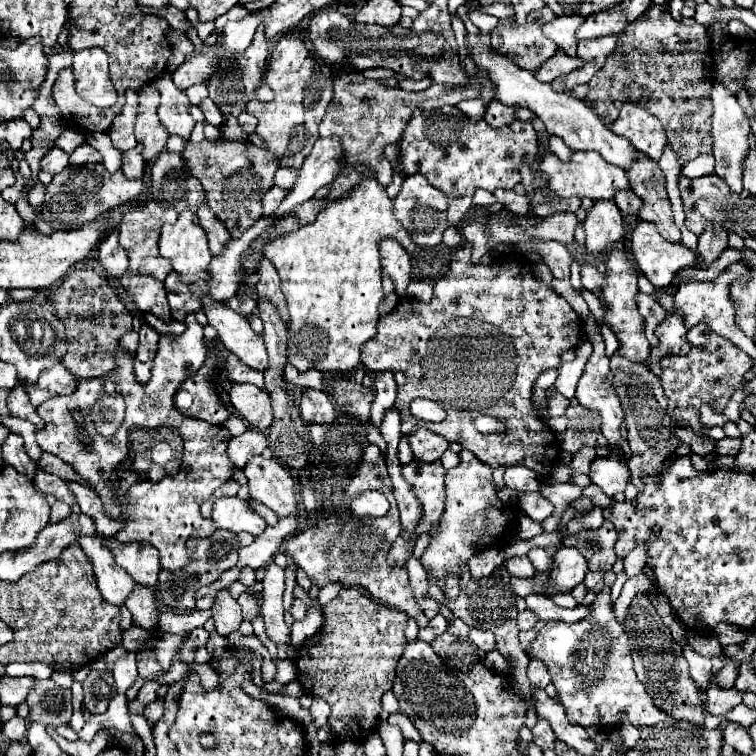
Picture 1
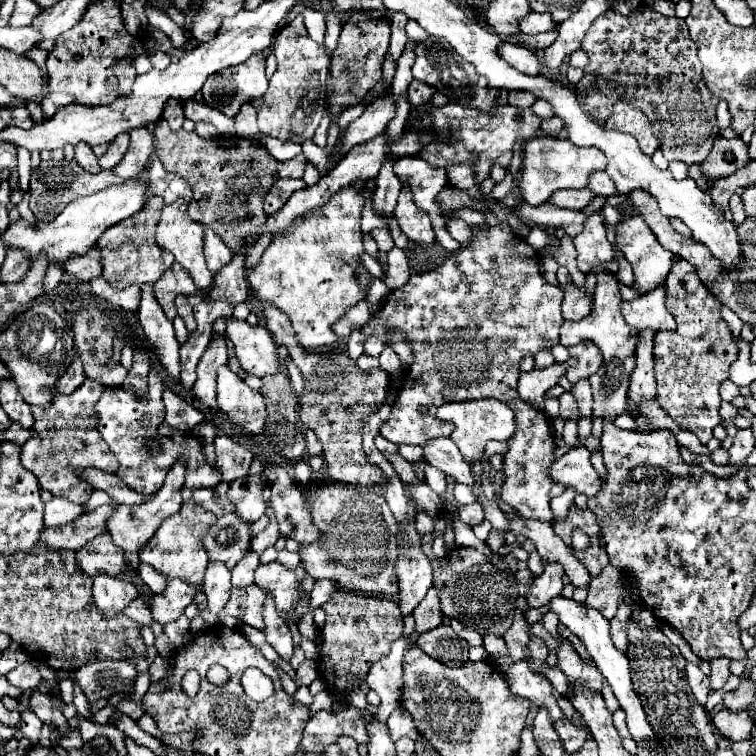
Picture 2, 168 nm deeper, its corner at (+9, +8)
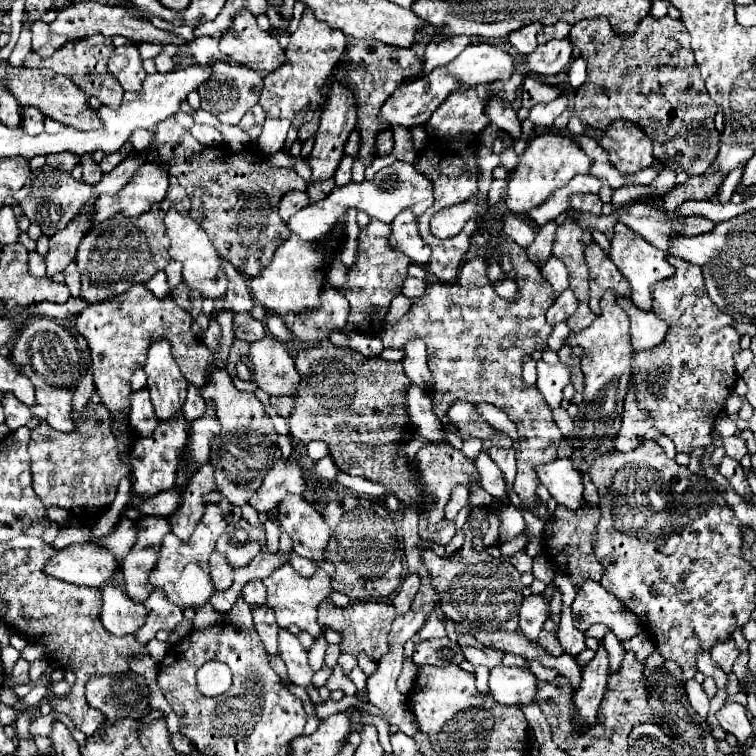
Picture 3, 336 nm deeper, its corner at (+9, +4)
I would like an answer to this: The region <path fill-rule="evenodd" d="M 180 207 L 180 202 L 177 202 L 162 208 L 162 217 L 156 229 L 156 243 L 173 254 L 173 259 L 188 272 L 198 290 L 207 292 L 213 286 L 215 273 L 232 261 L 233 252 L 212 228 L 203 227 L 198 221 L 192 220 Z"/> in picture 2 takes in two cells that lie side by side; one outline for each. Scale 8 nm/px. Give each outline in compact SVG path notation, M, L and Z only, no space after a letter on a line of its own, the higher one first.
M177 202L162 208L162 217L156 229L156 243L163 250L173 254L173 259L176 263L181 264L181 268L184 268L185 272L188 272L198 290L207 292L213 286L215 273L207 268L203 251L205 241L203 225L192 220L192 217L188 216L187 212L182 212L180 207L180 202Z
M203 227L203 230L205 234L203 251L207 268L211 272L217 273L232 261L233 252L222 242L216 232L212 231L212 228Z

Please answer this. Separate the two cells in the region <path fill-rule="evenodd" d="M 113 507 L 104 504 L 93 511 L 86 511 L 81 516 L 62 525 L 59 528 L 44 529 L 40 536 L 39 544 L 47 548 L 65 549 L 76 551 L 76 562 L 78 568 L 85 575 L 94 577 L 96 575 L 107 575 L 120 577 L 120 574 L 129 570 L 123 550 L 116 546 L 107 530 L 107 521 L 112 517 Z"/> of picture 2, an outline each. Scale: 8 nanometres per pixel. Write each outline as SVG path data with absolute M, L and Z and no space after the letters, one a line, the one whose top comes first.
M104 504L93 511L86 511L81 516L59 528L44 529L39 544L47 548L78 551L88 542L104 533L108 533L107 521L112 517L113 507Z
M104 533L76 551L78 568L85 575L120 577L129 570L123 550L116 546L109 533Z

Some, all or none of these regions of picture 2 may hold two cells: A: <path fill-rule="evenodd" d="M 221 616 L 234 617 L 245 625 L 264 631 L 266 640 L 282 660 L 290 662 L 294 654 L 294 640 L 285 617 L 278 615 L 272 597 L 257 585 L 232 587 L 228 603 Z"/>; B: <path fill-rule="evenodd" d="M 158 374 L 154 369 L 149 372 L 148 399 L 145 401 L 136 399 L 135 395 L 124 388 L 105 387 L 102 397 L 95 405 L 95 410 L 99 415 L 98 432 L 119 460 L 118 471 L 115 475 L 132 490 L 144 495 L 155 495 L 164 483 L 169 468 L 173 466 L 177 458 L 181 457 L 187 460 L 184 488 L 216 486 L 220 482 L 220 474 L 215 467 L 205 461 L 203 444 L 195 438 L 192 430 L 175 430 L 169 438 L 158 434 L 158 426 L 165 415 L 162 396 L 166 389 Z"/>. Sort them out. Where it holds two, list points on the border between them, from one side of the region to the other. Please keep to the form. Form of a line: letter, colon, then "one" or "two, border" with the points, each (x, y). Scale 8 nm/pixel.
A: two, border (267, 595), (262, 606), (263, 630)
B: one

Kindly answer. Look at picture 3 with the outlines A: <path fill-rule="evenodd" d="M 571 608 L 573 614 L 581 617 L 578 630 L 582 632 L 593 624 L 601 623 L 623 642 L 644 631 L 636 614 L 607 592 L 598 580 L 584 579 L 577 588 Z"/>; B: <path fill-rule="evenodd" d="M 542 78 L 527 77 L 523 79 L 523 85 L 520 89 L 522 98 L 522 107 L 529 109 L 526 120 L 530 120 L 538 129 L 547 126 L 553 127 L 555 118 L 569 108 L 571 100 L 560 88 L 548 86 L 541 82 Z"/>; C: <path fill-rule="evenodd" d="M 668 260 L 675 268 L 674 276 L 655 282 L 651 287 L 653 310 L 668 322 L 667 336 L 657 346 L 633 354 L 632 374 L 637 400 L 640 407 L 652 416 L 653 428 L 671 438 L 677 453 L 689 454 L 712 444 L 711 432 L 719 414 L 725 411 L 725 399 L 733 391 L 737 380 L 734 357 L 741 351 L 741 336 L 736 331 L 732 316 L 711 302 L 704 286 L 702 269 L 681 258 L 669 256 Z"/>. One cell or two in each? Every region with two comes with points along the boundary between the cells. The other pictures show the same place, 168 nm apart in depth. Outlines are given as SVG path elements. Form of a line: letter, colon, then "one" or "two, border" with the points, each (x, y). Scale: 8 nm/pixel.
A: one
B: two, border (562, 93), (545, 103), (536, 103), (529, 109)
C: one

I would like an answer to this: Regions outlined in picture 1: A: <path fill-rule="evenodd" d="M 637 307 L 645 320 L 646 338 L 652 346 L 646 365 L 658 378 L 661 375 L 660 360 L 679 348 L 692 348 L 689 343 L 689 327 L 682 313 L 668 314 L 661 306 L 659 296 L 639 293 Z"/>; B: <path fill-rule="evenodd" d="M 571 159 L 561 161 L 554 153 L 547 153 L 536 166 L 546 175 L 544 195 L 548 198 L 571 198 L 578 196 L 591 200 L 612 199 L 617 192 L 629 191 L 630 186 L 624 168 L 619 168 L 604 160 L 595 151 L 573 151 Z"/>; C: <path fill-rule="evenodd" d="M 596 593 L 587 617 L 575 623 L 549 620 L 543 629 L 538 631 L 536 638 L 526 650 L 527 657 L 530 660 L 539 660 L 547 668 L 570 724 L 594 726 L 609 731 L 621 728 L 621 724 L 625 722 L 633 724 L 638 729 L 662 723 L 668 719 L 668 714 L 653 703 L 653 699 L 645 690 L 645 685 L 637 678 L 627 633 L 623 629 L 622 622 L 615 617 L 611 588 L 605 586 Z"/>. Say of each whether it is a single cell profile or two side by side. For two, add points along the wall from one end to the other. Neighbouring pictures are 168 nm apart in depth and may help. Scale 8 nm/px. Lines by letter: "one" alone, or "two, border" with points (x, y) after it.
A: two, border (668, 314), (654, 330), (657, 337), (657, 345), (652, 348)
B: one
C: one

